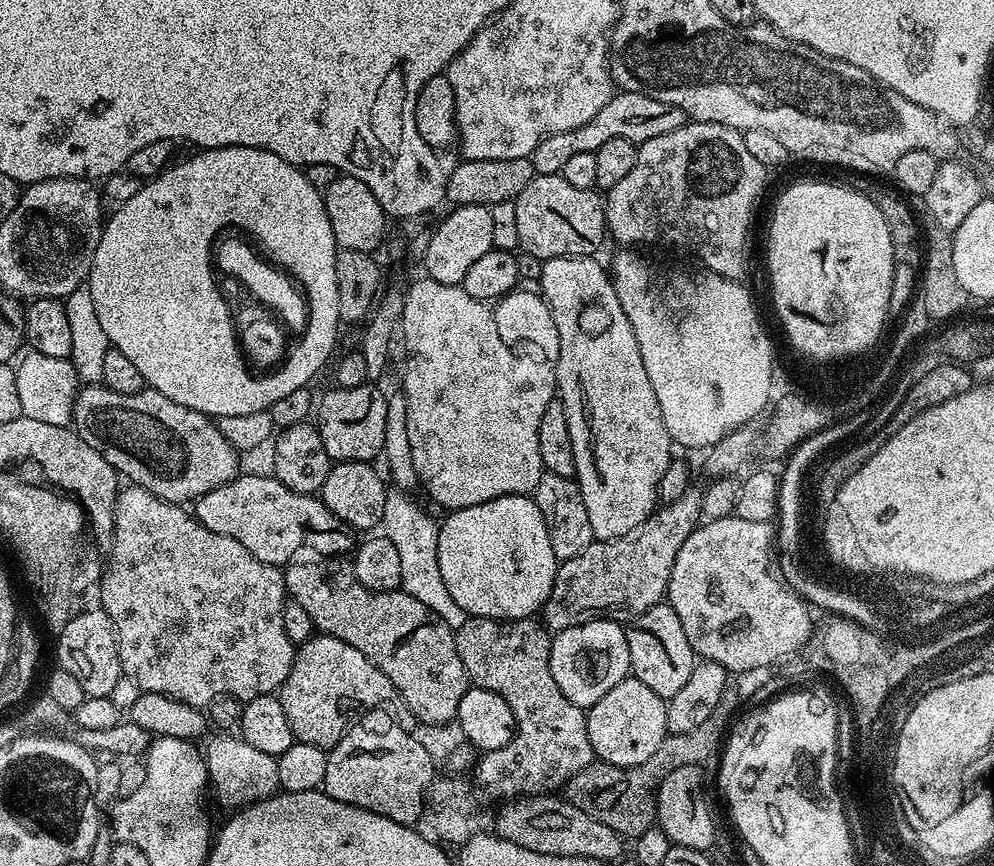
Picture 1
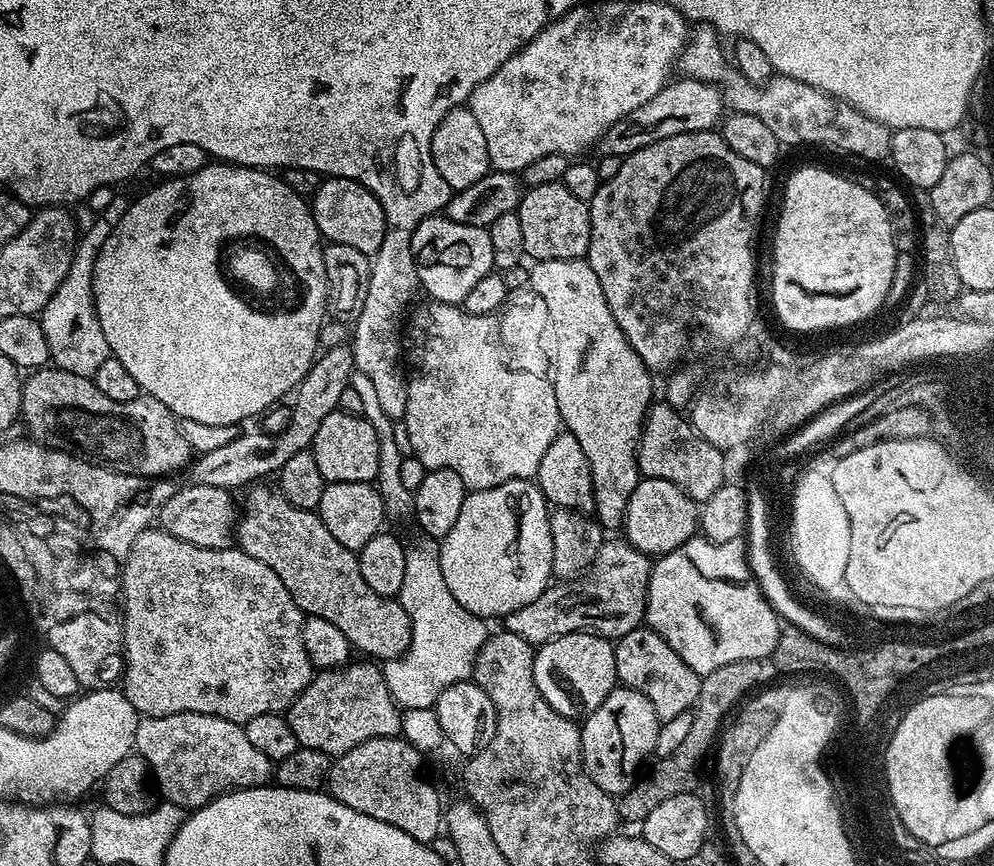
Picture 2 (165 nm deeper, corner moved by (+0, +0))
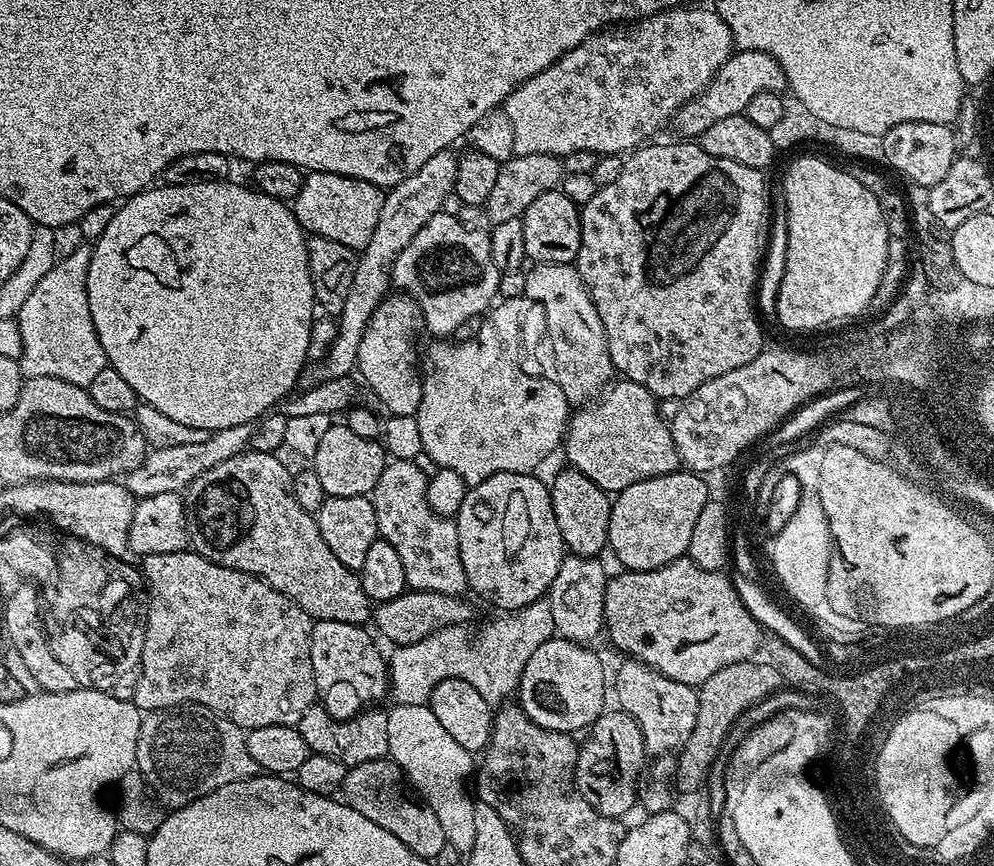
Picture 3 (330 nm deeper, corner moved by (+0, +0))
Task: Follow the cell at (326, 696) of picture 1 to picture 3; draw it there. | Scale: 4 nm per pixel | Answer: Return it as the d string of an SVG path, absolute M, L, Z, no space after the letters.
M314 702L302 714L302 718L294 727L302 734L306 742L309 753L334 758L334 762L342 762L344 767L349 769L358 766L362 762L374 762L375 760L385 759L389 755L388 750L388 712L368 712L372 710L360 710L357 716L352 716L349 720L335 720L320 702Z

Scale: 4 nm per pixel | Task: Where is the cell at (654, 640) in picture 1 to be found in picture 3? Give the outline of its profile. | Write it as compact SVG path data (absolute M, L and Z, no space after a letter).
M628 658L625 659L624 665L621 666L618 673L617 688L623 711L633 716L642 730L645 753L658 757L667 756L683 749L694 730L694 724L698 722L698 702L700 697L693 685L683 684L674 678L666 678L666 674L662 674L656 668L651 668L649 664L644 664L641 660Z

